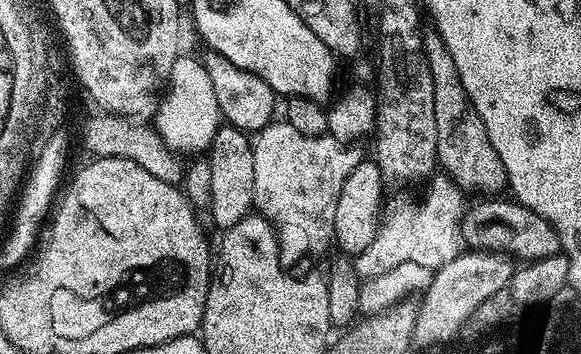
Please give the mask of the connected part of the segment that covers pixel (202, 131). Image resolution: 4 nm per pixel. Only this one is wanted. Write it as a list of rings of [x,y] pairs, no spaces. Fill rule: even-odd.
[[[186,53],[179,54],[176,62],[172,65],[170,80],[163,99],[154,112],[155,129],[173,151],[202,153],[209,148],[221,124],[222,116],[219,104],[205,64],[200,59],[198,61]]]

